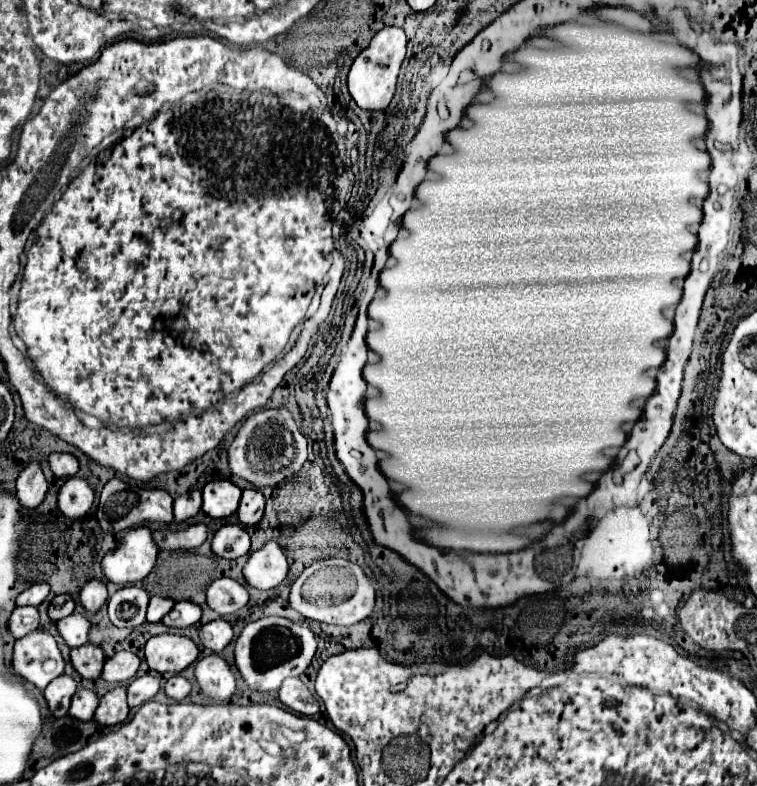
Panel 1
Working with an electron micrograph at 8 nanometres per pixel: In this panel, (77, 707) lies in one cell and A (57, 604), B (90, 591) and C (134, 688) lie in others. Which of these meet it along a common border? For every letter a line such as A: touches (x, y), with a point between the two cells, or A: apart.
A: apart
B: apart
C: apart

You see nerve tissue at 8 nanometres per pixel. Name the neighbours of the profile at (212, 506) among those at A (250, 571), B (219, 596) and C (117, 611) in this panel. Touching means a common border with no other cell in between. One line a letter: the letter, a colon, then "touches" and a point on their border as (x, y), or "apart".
A: apart
B: apart
C: apart

